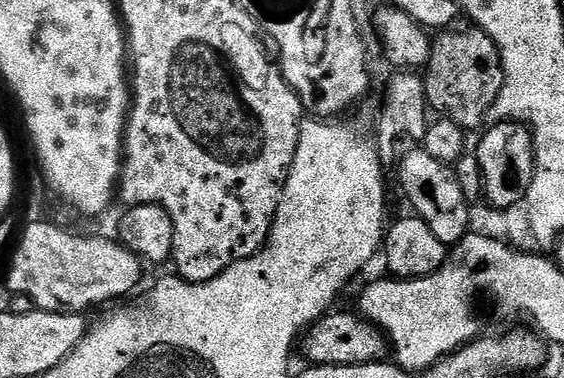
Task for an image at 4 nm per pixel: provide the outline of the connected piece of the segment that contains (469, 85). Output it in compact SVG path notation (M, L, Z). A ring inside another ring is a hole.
M472 24L465 30L460 29L442 30L432 38L430 60L423 75L424 87L428 105L435 113L437 110L440 116L465 132L479 131L485 125L484 117L491 112L495 102L497 105L504 89L504 64L487 29Z

